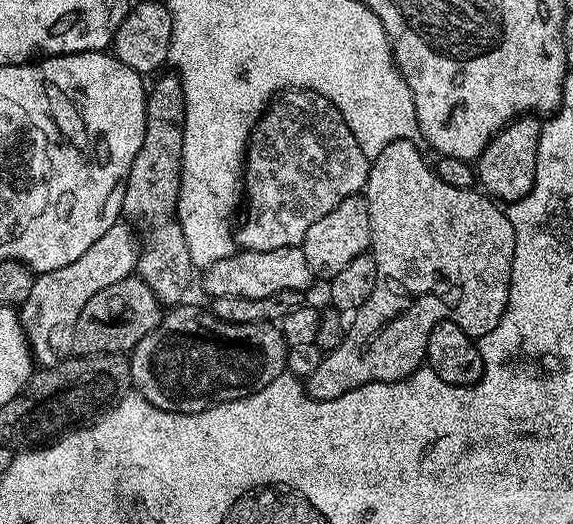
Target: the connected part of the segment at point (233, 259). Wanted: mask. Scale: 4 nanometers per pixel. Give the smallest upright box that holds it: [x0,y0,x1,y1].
[203,247,314,298]

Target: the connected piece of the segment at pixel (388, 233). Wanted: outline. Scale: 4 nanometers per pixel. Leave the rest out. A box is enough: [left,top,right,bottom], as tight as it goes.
[306,140,516,400]

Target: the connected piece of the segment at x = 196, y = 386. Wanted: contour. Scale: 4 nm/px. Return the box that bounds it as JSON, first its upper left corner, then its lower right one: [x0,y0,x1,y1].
[130,303,289,412]

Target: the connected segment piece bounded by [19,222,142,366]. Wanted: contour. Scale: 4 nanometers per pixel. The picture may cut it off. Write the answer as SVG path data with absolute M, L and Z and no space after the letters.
M117 222L82 254L70 266L62 266L62 270L50 270L37 275L30 294L19 309L20 322L24 329L24 337L32 350L32 359L37 365L51 366L61 364L73 355L74 326L78 326L78 314L82 314L82 306L98 294L98 290L106 290L106 286L114 286L114 282L122 282L122 278L136 272L136 263L140 260L141 241L136 241L132 233L133 225L128 222Z

